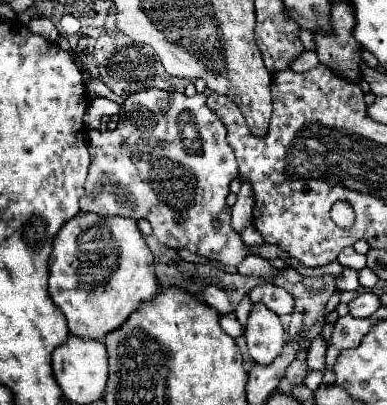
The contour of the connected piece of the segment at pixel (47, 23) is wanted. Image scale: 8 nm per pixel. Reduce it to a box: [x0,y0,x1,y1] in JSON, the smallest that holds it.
[30,17,58,43]

